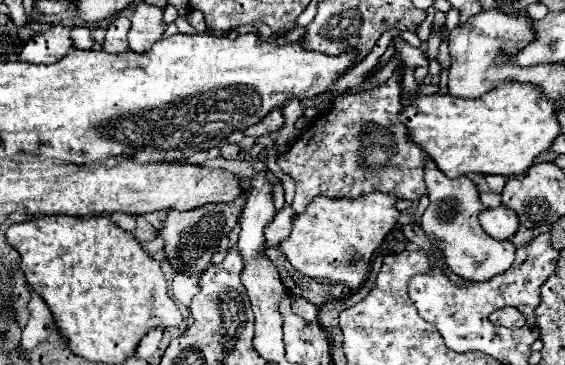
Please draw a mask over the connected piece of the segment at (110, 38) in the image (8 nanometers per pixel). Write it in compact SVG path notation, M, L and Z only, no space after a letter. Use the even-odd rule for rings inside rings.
M116 16L108 28L106 28L106 38L102 48L106 52L126 52L128 50L128 40L126 40L126 32L130 30L130 18L128 16Z

